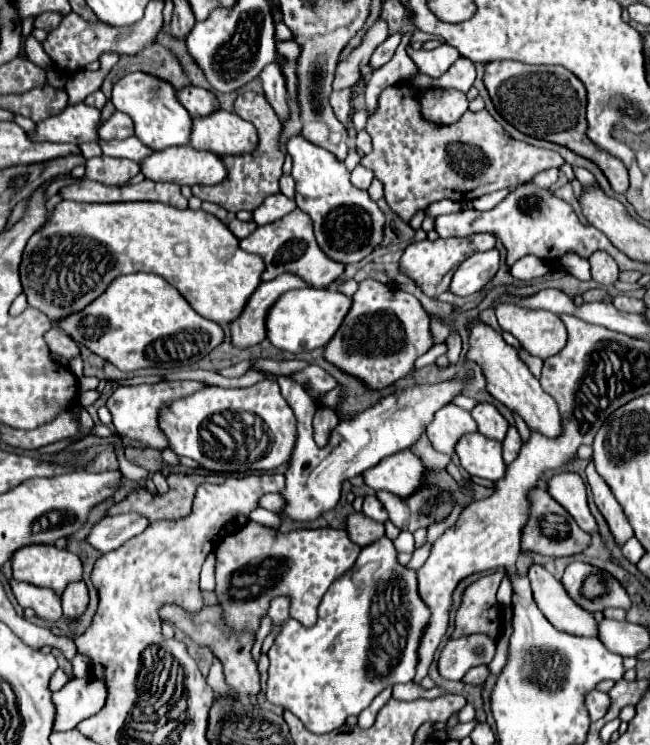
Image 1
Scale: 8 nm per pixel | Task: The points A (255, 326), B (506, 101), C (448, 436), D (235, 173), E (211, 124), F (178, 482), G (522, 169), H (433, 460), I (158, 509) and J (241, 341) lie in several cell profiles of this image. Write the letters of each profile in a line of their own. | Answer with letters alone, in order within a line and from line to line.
A J
B
C
D
E
F I
G
H

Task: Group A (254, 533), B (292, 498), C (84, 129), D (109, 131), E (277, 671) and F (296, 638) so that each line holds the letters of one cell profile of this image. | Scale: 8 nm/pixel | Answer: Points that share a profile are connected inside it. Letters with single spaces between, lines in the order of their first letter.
A
B
C
D
E F

